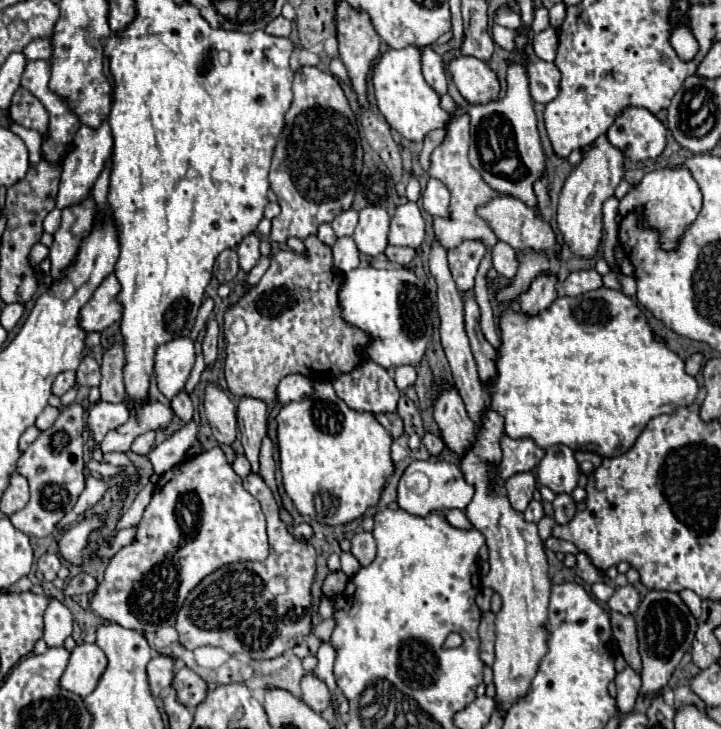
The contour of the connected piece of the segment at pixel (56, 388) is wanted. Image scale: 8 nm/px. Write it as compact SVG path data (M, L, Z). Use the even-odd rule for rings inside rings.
M73 370L61 372L61 374L55 378L55 382L53 382L53 394L55 394L55 396L63 396L73 384L75 384L75 372L73 372Z

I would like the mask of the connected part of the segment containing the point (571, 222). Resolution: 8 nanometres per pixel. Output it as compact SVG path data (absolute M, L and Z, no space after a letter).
M599 136L595 142L583 148L583 160L569 174L559 196L557 206L557 226L563 234L565 244L573 254L591 258L597 254L601 236L603 236L603 202L613 196L617 184L625 176L625 154L615 148L607 136Z

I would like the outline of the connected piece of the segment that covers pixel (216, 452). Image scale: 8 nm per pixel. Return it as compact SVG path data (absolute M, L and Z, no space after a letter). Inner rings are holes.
M217 446L209 452L187 458L183 464L177 464L159 476L151 504L139 522L135 540L129 546L123 546L111 558L105 570L105 578L89 602L89 610L99 618L119 624L127 630L143 634L157 632L163 626L175 626L177 612L183 606L187 594L219 566L243 560L265 560L267 554L269 542L261 504L243 488L241 478L235 474L235 470L225 460L223 450Z

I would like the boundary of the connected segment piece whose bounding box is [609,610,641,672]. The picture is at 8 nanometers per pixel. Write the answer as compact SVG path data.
M615 610L609 612L611 616L611 626L613 626L613 636L621 648L621 654L625 662L635 668L637 672L641 670L641 658L637 652L637 624L633 614L619 614Z

